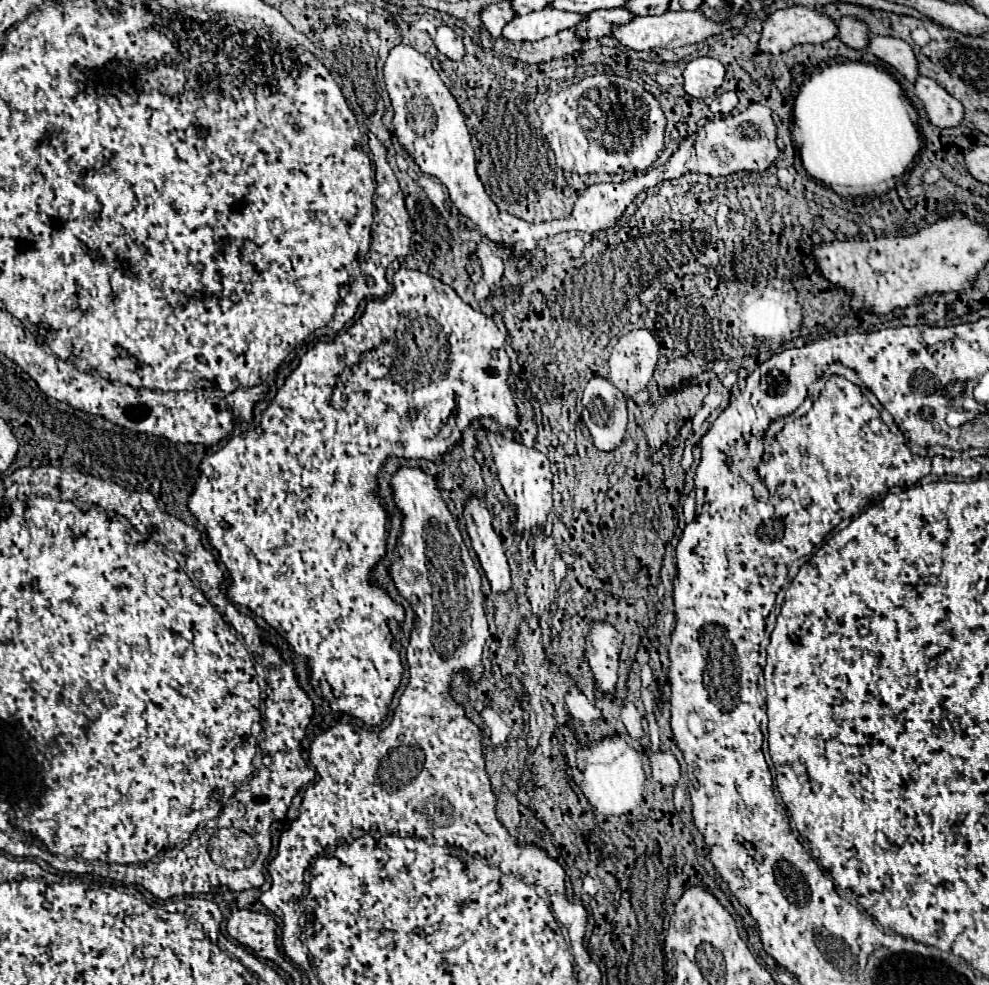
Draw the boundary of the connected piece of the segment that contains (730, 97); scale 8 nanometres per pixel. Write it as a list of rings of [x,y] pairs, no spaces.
[[[728,91],[715,98],[709,105],[709,108],[712,112],[730,114],[737,107],[738,102],[736,93]]]

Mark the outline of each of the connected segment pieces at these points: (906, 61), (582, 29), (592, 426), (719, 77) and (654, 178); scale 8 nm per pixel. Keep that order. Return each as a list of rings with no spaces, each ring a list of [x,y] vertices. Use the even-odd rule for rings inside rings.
[[[871,36],[869,50],[881,58],[883,62],[897,68],[909,82],[915,82],[919,76],[917,60],[913,48],[901,38],[887,38],[887,36]]]
[[[613,8],[613,10],[595,10],[587,16],[587,20],[575,26],[575,34],[579,38],[601,38],[607,36],[607,28],[611,24],[623,24],[623,20],[633,20],[635,14],[627,12],[627,8]]]
[[[595,376],[585,386],[583,406],[589,410],[589,416],[591,416],[591,422],[587,422],[587,428],[593,436],[595,446],[605,452],[615,450],[621,444],[625,436],[625,426],[627,426],[627,398],[623,396],[623,392],[619,392],[619,388],[615,388],[607,378]]]
[[[715,58],[691,60],[683,72],[683,88],[693,98],[713,96],[725,78],[725,68]]]
[[[751,104],[743,112],[723,118],[719,122],[709,122],[695,134],[683,138],[679,142],[679,148],[671,154],[667,164],[657,166],[651,172],[639,174],[639,192],[637,195],[654,187],[657,182],[679,178],[687,172],[701,172],[709,176],[727,176],[737,170],[751,170],[751,172],[763,172],[767,170],[779,156],[779,150],[775,146],[775,134],[777,128],[771,118],[771,110],[763,104]]]

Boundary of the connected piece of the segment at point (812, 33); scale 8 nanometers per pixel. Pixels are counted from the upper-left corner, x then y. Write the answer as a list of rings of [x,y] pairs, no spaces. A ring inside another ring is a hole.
[[[793,6],[771,14],[761,32],[759,48],[763,52],[779,54],[797,44],[821,44],[837,36],[837,24],[819,10]]]

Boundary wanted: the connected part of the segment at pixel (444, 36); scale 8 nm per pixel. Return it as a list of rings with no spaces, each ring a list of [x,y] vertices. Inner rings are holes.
[[[439,26],[433,42],[439,48],[439,52],[443,52],[445,56],[449,56],[451,60],[461,60],[463,58],[461,36],[457,36],[449,26]]]

